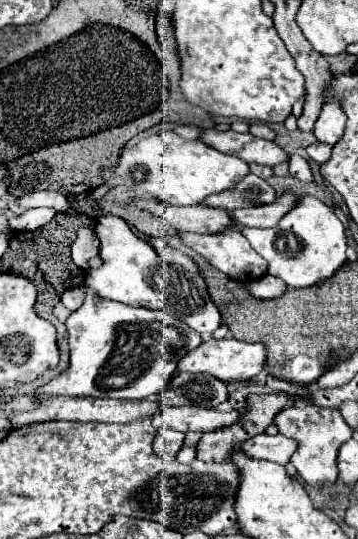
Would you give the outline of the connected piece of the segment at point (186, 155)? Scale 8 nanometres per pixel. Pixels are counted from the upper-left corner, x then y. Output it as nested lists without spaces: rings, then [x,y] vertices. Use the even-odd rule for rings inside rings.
[[[166,130],[142,138],[134,148],[126,148],[116,166],[102,168],[104,186],[130,186],[136,194],[150,194],[166,204],[190,206],[204,202],[206,196],[232,188],[248,174],[248,164],[236,156],[222,154],[202,140],[184,140]]]

